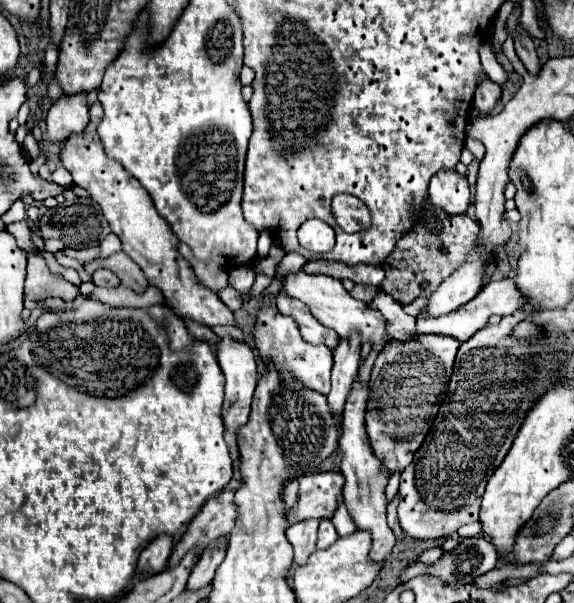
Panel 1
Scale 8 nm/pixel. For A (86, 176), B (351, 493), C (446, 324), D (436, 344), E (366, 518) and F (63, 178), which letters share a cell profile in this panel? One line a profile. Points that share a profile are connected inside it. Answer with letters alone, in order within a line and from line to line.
A
B E
C
D
F

